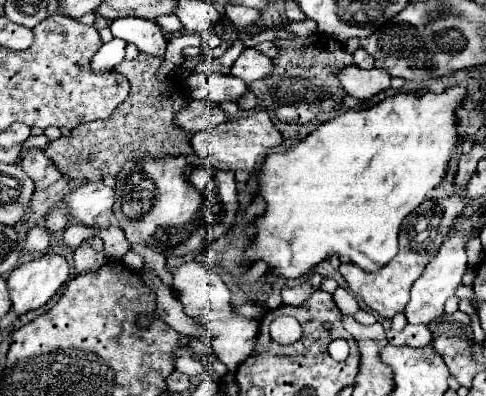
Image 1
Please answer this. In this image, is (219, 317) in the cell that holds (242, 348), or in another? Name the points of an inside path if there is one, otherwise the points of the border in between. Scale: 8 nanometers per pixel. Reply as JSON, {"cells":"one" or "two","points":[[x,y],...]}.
{"cells":"one","points":[[232,331]]}

